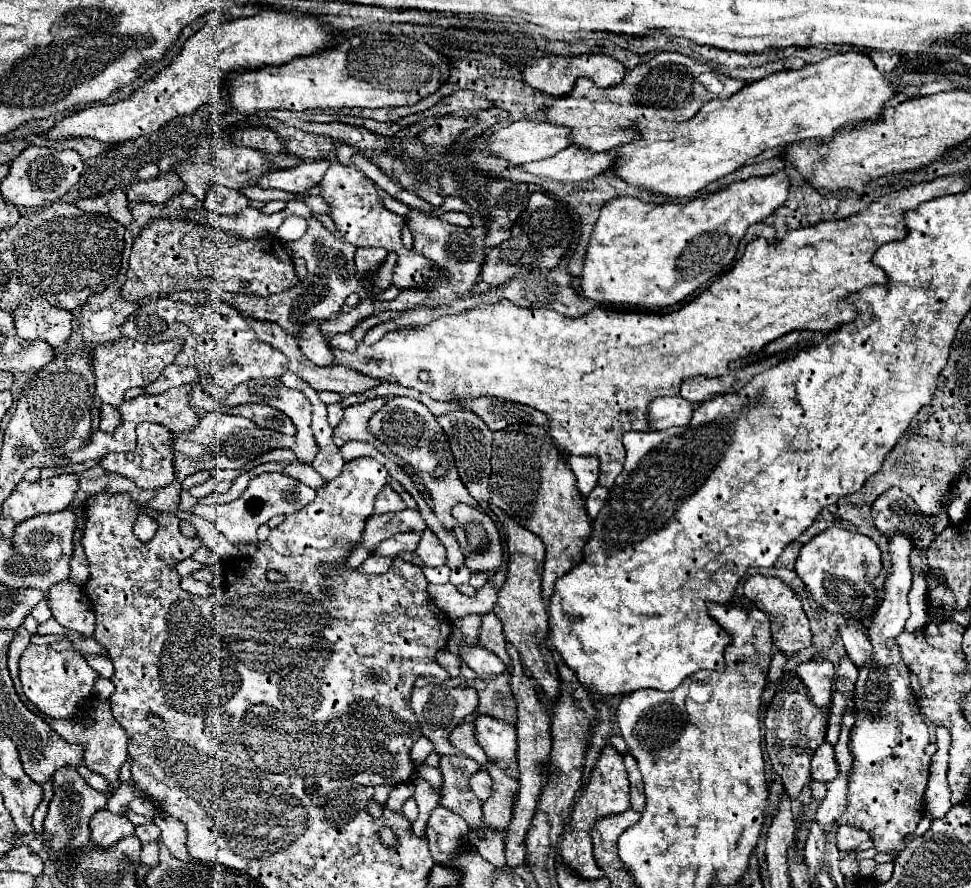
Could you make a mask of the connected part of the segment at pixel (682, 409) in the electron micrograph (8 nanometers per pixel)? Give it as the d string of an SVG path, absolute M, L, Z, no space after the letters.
M676 396L676 398L656 398L648 410L648 420L652 430L666 430L672 426L688 426L692 420L694 406Z

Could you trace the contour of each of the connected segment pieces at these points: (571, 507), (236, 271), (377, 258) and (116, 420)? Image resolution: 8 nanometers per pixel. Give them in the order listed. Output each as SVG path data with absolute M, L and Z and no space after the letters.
M516 424L494 432L490 502L508 512L520 526L534 532L544 542L546 564L542 574L542 598L546 602L554 594L554 582L582 562L584 546L590 540L592 530L584 500L576 488L576 478L556 452L558 448L552 438L540 426Z
M186 220L150 222L134 240L130 254L130 268L126 284L122 286L122 298L130 302L142 302L142 298L168 296L172 292L190 290L192 284L218 284L228 292L252 292L252 294L276 294L298 284L294 264L290 256L284 256L282 242L274 240L274 274L270 280L270 240L238 242L226 232Z
M358 248L356 252L356 278L364 282L374 276L378 268L384 264L388 252L384 248Z
M102 404L102 420L100 420L100 428L104 432L112 432L112 428L116 424L120 424L120 416L116 416L116 408L108 406L108 404Z

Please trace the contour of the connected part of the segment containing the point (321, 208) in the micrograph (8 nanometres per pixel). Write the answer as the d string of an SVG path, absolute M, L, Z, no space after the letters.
M308 196L308 200L302 200L312 212L320 212L320 214L328 214L328 206L324 204L324 200L320 196Z

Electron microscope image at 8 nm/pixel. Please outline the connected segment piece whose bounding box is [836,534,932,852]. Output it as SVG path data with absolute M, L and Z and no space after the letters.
M896 534L890 538L890 554L892 554L892 574L884 582L884 600L876 610L872 624L868 626L868 638L874 646L872 660L860 670L856 682L856 724L850 732L850 752L852 752L852 772L848 778L848 806L844 814L836 820L838 826L848 824L852 828L864 830L874 838L874 848L878 852L892 852L902 848L902 840L906 834L912 834L918 822L924 816L924 792L930 778L930 764L932 758L926 754L926 746L930 744L928 724L924 722L918 704L914 702L914 694L908 680L908 666L902 660L900 646L896 642L898 634L904 630L904 622L910 616L908 610L908 592L912 588L912 570L910 570L910 556L912 540L904 534Z

